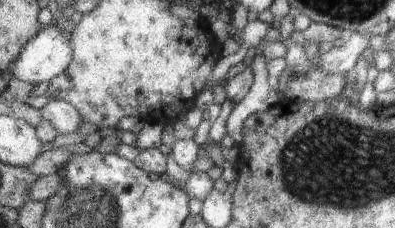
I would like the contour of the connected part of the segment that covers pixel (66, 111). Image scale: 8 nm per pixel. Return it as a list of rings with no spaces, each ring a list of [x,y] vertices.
[[[54,99],[39,109],[42,118],[52,123],[58,135],[78,133],[82,119],[75,107],[64,100]]]

